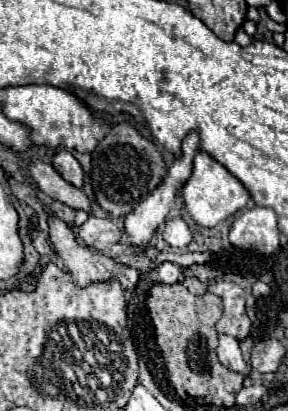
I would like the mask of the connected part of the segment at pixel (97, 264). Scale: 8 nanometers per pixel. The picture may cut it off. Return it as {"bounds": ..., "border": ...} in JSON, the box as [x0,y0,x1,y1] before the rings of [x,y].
{"bounds":[49,213,137,289],"border":[[[49,213],[49,237],[51,237],[51,243],[55,247],[55,253],[63,259],[65,269],[73,275],[73,279],[75,279],[75,283],[79,287],[87,287],[89,283],[103,281],[103,279],[119,279],[125,289],[127,289],[127,283],[137,283],[137,269],[135,267],[117,263],[117,261],[113,261],[113,259],[109,259],[109,257],[105,257],[105,255],[81,245],[77,241],[77,237],[73,235],[73,229],[65,221],[57,219],[53,213]]]}

